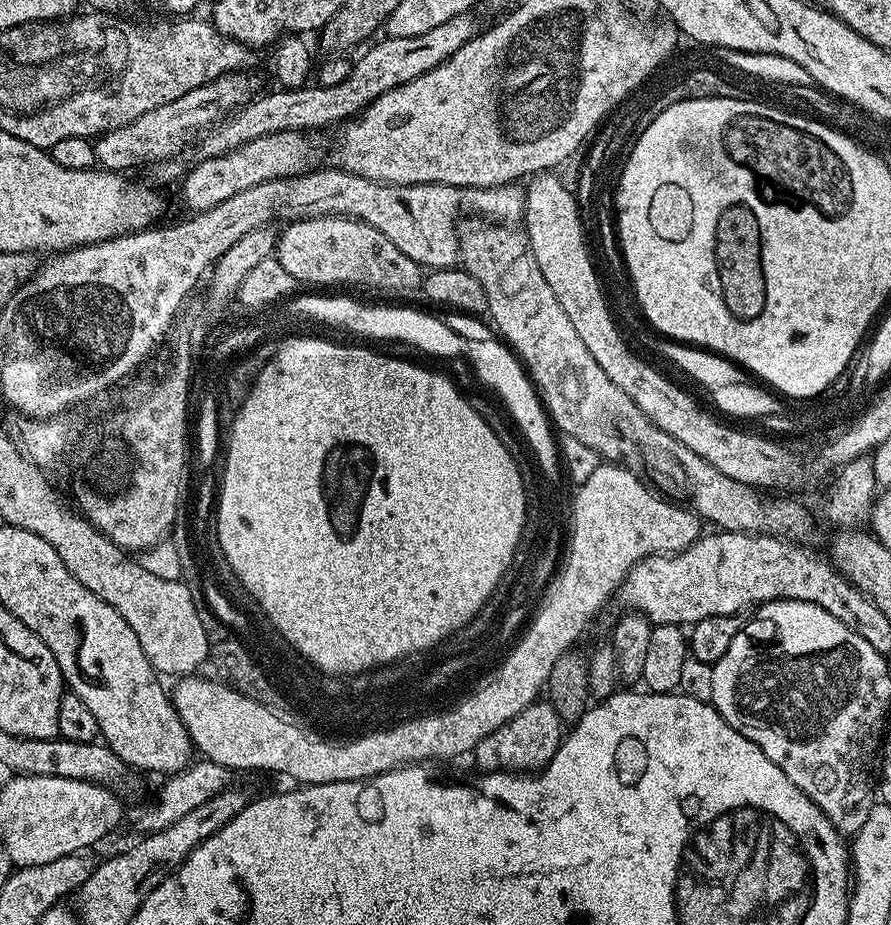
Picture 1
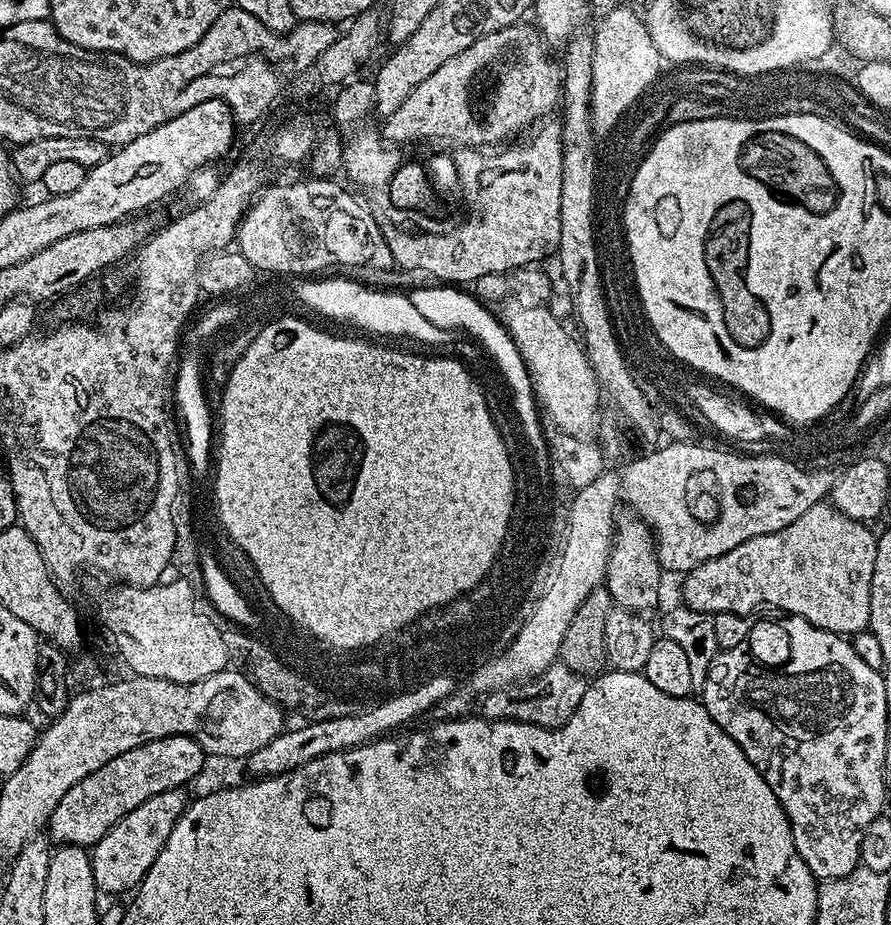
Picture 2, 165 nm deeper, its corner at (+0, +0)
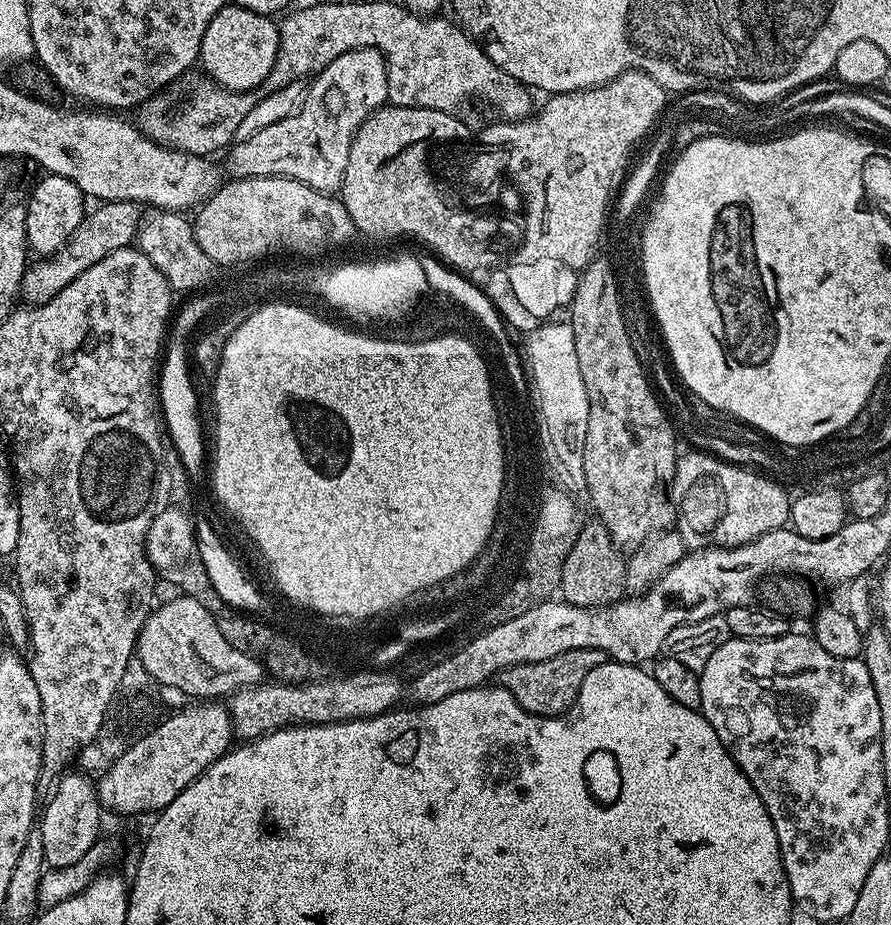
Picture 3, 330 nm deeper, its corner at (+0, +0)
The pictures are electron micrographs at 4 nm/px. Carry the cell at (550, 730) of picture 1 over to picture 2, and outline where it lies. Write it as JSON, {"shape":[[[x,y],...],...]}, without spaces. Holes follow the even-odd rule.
{"shape":[[[557,662],[531,680],[522,680],[518,684],[508,684],[504,688],[483,693],[479,697],[478,712],[486,720],[517,720],[539,728],[561,728],[574,714],[574,710],[578,710],[578,702],[582,702],[582,694],[586,694],[588,685],[589,681],[585,677],[574,674],[574,670]]]}

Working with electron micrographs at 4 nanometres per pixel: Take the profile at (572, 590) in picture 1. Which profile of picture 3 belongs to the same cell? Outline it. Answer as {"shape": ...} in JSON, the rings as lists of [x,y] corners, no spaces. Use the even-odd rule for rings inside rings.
{"shape":[[[688,450],[676,462],[670,499],[676,510],[675,527],[685,549],[737,548],[789,523],[789,489],[779,479],[751,467],[719,460],[701,450]]]}

